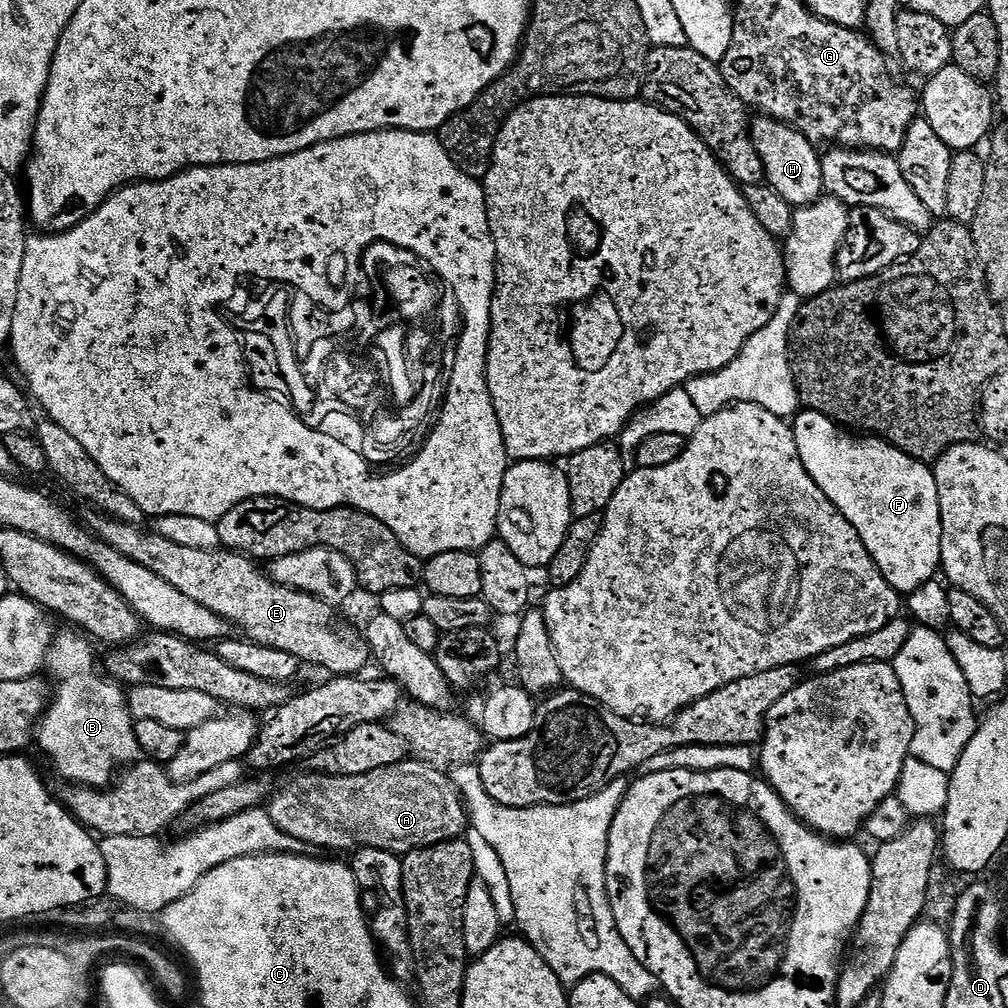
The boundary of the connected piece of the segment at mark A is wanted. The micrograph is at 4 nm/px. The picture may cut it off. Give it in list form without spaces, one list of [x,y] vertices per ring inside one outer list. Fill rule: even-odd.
[[[405,758],[400,764],[354,777],[327,776],[325,772],[311,770],[305,773],[305,776],[296,776],[281,788],[279,785],[266,807],[278,830],[290,834],[290,838],[298,838],[306,846],[312,847],[313,844],[316,848],[333,848],[345,854],[358,848],[377,848],[403,854],[413,852],[416,848],[441,844],[444,840],[463,837],[470,824],[468,810],[460,791],[452,785],[451,775],[421,760]]]

